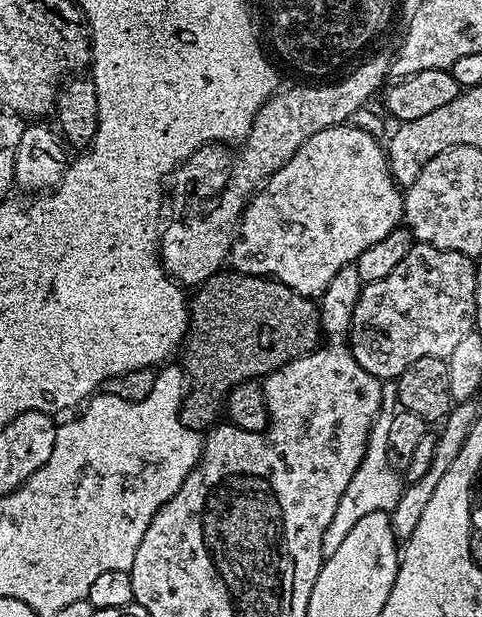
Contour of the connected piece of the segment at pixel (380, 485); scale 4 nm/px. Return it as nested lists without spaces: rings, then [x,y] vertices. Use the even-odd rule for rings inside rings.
[[[385,414],[378,415],[373,422],[373,429],[369,431],[369,441],[365,447],[365,453],[361,459],[361,464],[355,470],[347,490],[339,498],[339,506],[335,509],[335,514],[331,517],[331,522],[323,530],[323,546],[321,547],[322,557],[335,554],[342,543],[343,538],[347,538],[351,526],[359,522],[359,518],[364,518],[366,514],[375,514],[376,512],[389,512],[399,502],[403,491],[403,476],[400,471],[397,472],[389,465],[391,453],[389,450],[389,439],[387,430],[389,429],[389,416]]]

